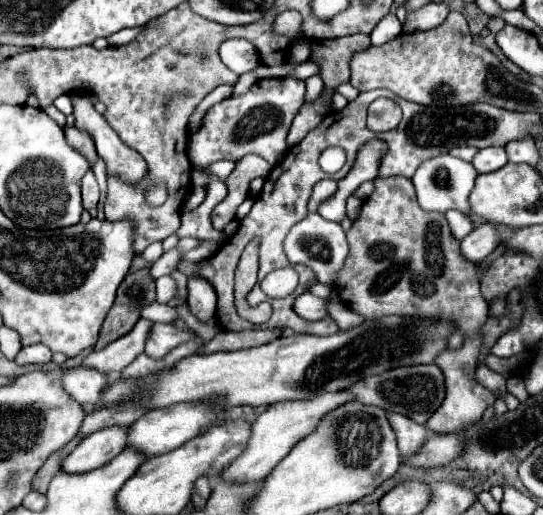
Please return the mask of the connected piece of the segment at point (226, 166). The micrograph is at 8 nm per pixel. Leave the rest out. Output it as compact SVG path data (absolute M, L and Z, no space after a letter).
M218 161L209 165L207 168L210 172L225 181L227 177L231 174L231 172L234 170L235 166L236 163L232 161Z

